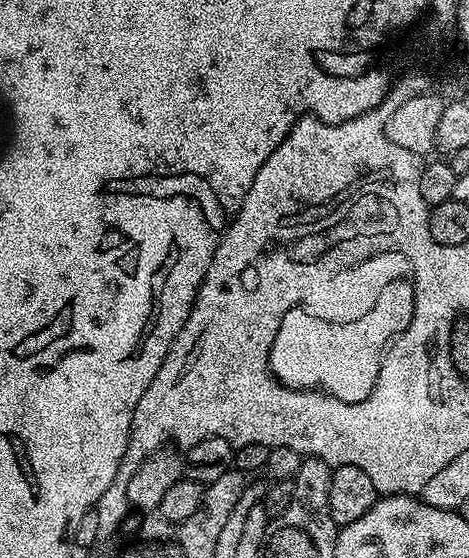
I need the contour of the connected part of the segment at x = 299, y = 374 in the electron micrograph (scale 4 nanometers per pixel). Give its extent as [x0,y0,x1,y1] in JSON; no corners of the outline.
[270,312,386,404]

